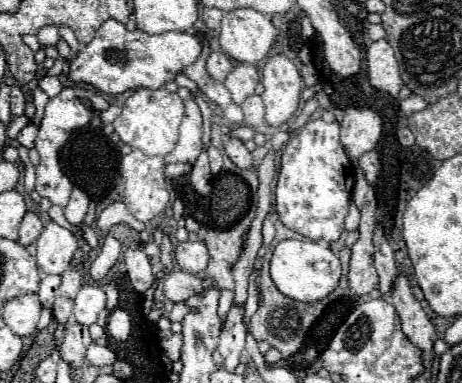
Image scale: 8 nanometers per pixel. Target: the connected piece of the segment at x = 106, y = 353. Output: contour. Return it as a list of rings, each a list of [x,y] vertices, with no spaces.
[[[90,345],[86,351],[86,359],[90,361],[90,365],[94,367],[104,367],[104,365],[114,365],[116,363],[116,355],[108,349],[108,347],[100,347],[100,345]]]

